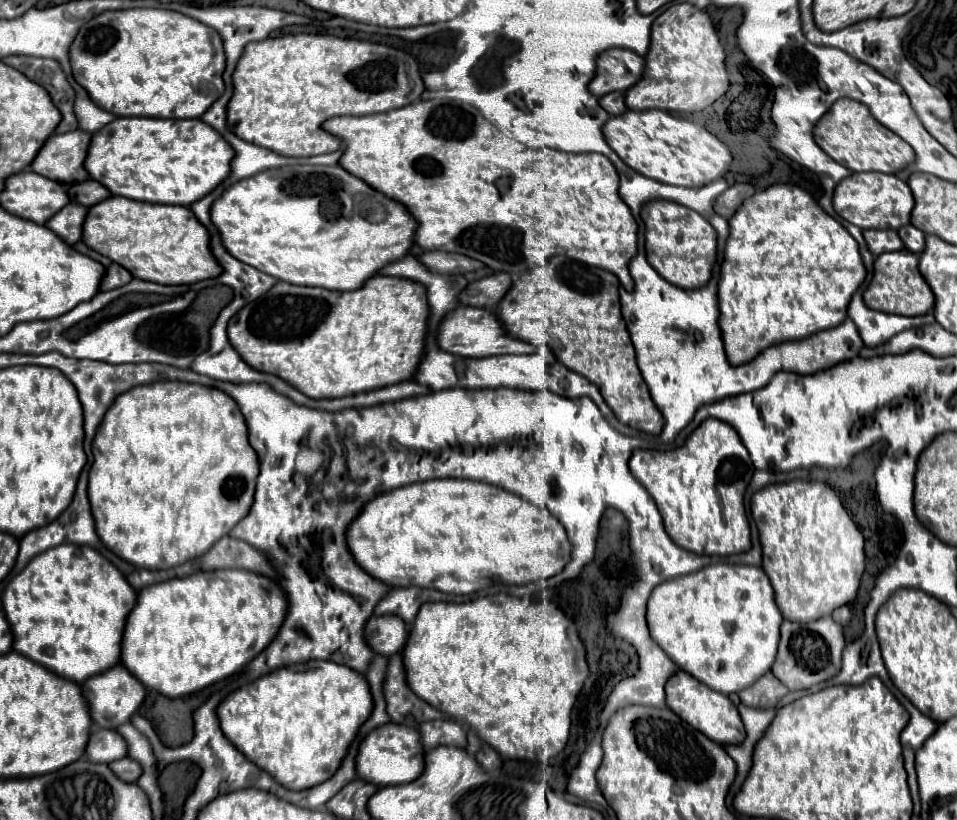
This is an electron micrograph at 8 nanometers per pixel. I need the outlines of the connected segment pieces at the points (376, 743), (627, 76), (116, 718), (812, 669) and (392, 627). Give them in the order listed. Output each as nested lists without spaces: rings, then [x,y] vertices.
[[[388,722],[376,730],[372,730],[364,742],[360,744],[360,754],[356,758],[358,762],[358,774],[360,778],[378,784],[378,786],[390,786],[390,784],[408,784],[422,776],[424,772],[424,746],[420,742],[420,732],[416,728]]]
[[[606,50],[598,58],[598,72],[596,78],[590,82],[590,92],[598,98],[610,92],[626,92],[640,82],[644,66],[644,58],[632,50]]]
[[[114,666],[106,670],[104,674],[98,674],[94,678],[88,678],[82,684],[82,692],[90,702],[90,712],[94,718],[94,724],[100,728],[118,728],[124,722],[130,722],[132,714],[140,708],[146,696],[146,688],[124,668],[124,666]]]
[[[824,616],[808,624],[784,620],[782,638],[780,638],[780,654],[772,666],[772,672],[790,690],[808,690],[814,684],[830,680],[840,672],[844,646],[846,646],[846,640],[842,634],[842,626],[834,622],[830,616]]]
[[[384,614],[384,616],[372,616],[366,624],[366,642],[376,654],[392,656],[404,648],[408,640],[408,630],[402,618]]]

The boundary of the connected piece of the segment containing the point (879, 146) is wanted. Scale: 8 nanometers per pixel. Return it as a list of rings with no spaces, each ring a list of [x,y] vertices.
[[[842,98],[832,104],[832,108],[816,124],[814,138],[820,144],[820,148],[828,152],[828,156],[832,156],[836,162],[844,164],[852,172],[896,174],[916,160],[916,154],[908,142],[904,142],[900,136],[896,136],[880,122],[876,122],[868,106],[850,98]]]

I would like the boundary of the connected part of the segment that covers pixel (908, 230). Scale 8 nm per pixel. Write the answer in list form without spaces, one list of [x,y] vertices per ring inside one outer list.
[[[908,224],[908,226],[904,226],[902,230],[898,230],[898,234],[900,234],[904,246],[906,246],[910,252],[920,254],[920,252],[924,250],[924,246],[926,246],[926,236],[924,236],[924,232],[918,230],[916,226]]]

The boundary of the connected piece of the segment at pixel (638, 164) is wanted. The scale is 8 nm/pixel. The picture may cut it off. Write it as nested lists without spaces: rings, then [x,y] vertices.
[[[628,110],[622,116],[612,116],[604,126],[604,136],[608,144],[616,148],[618,156],[636,172],[672,186],[706,186],[722,178],[732,164],[730,148],[712,132],[662,110]]]

